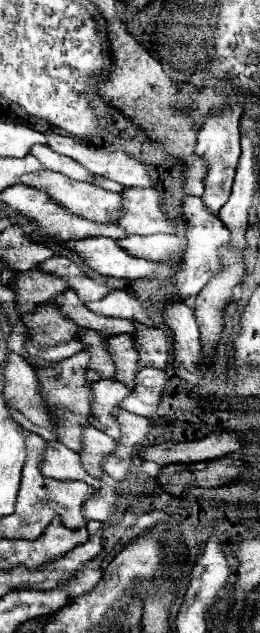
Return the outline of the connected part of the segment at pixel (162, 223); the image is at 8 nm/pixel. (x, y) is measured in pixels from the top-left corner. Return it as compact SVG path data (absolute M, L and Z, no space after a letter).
M124 189L124 201L128 201L128 213L124 221L118 221L128 233L152 235L152 233L176 233L176 223L162 209L162 199L156 189Z

